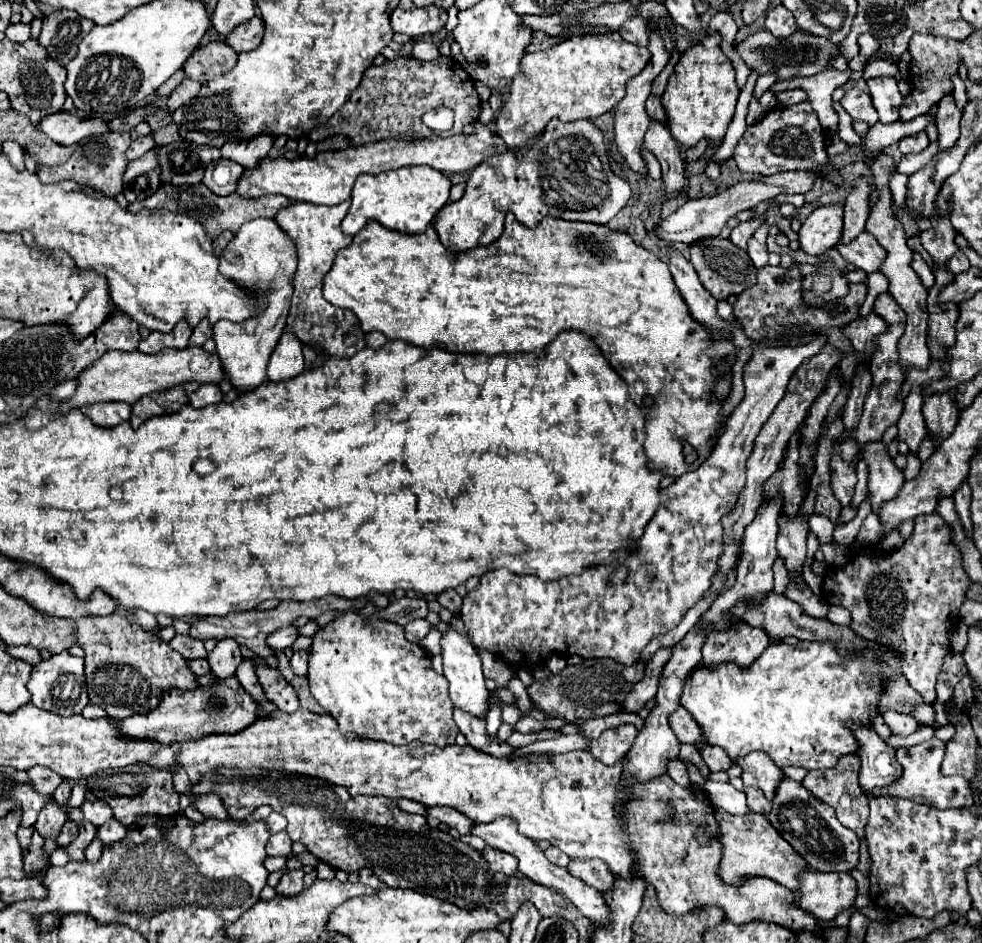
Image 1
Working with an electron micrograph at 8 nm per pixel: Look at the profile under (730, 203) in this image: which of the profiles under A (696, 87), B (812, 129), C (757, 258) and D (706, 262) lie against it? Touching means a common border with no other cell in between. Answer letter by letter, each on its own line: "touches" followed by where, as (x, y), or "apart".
A: apart
B: touches (791, 171)
C: apart
D: touches (701, 240)

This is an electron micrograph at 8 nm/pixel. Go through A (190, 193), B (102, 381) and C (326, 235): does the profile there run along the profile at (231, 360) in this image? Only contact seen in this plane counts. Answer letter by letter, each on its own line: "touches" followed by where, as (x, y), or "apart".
A: touches (252, 220)
B: touches (221, 364)
C: touches (296, 267)

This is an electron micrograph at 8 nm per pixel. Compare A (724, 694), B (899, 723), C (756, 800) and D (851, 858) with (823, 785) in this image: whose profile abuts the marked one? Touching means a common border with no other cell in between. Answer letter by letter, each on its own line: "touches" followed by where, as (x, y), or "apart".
A: touches (832, 766)
B: apart
C: apart
D: touches (831, 808)

